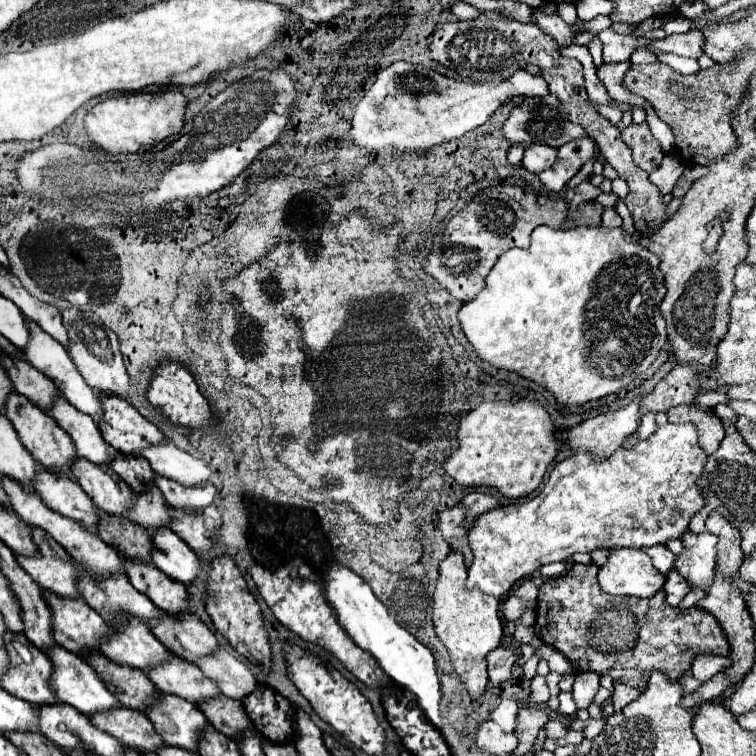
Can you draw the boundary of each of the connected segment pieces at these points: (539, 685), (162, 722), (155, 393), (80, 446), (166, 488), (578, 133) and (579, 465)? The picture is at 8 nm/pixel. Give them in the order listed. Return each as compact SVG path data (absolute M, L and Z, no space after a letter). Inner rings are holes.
M536 675L532 681L532 695L530 695L530 703L534 705L544 705L550 699L550 691L546 687L546 679Z
M162 691L160 695L160 703L152 703L148 719L152 721L156 731L160 731L166 745L196 751L196 737L206 727L206 717L186 699L176 699L176 695Z
M162 361L156 369L154 375L150 379L148 385L148 393L146 393L148 401L152 407L156 407L166 419L170 419L172 423L180 423L186 425L190 429L200 429L200 427L212 427L212 413L210 413L210 405L204 399L204 395L200 393L192 373L176 363L176 361Z
M62 395L52 401L50 415L56 419L56 423L60 423L60 427L64 427L64 431L68 431L70 439L76 443L76 453L80 457L86 457L98 465L112 463L116 451L102 439L100 429L90 415L76 411Z
M156 475L156 485L172 507L178 507L184 511L198 511L214 503L216 489L212 483L204 483L200 487L184 487L182 483L176 483L174 479Z
M546 95L546 97L526 97L522 105L518 105L512 115L508 117L508 121L504 123L504 137L512 143L540 143L540 145L548 145L548 147L562 147L568 141L576 141L580 137L584 137L586 131L584 127L576 125L570 121L568 113L562 109L560 101L554 95Z
M692 423L658 427L654 435L640 441L632 449L620 447L610 459L596 463L586 453L576 453L556 463L544 489L522 503L496 507L476 519L468 531L468 543L474 553L474 563L468 569L466 587L480 589L482 593L500 599L506 595L516 581L530 577L538 567L568 561L574 553L590 553L594 549L616 549L616 547L650 547L678 539L686 529L696 511L704 507L704 497L698 487L706 453L698 445L698 433Z

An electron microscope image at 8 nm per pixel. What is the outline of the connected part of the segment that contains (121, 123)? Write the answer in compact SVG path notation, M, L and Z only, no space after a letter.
M176 91L176 93L114 95L114 97L108 97L102 103L98 103L86 115L86 133L100 149L104 149L110 155L152 149L160 141L182 131L186 105L188 105L188 99L180 91Z

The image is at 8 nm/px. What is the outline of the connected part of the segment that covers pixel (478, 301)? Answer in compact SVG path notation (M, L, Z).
M542 225L532 231L532 241L530 241L528 249L516 247L516 249L508 249L504 255L500 255L500 259L496 261L496 265L492 267L492 271L486 277L484 291L480 291L480 295L476 295L476 299L468 301L460 309L458 321L460 321L460 327L466 335L466 339L470 341L470 345L474 347L476 355L482 361L486 361L498 369L514 371L514 373L538 383L540 387L548 389L556 397L558 405L562 405L562 407L578 407L588 401L596 401L600 397L618 393L622 387L630 385L638 375L642 375L654 363L660 349L666 345L666 323L664 323L664 317L660 315L660 301L666 295L666 287L664 287L664 277L662 277L658 265L660 265L660 259L644 247L644 241L626 241L622 229L572 227L566 231L554 231L554 229Z

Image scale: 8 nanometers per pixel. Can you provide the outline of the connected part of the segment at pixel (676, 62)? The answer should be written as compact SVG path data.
M656 51L658 61L663 62L683 75L697 72L700 68L696 59L683 58L671 53Z

